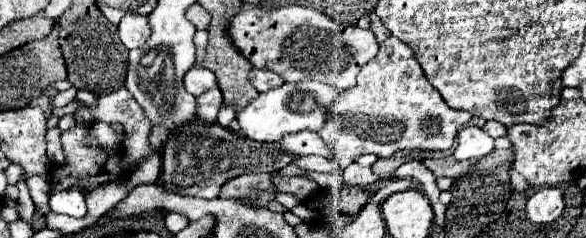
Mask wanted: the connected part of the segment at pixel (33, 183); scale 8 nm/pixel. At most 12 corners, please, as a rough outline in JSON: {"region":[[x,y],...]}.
{"region":[[46,175],[26,181],[32,201],[42,217],[48,215],[50,181]]}

